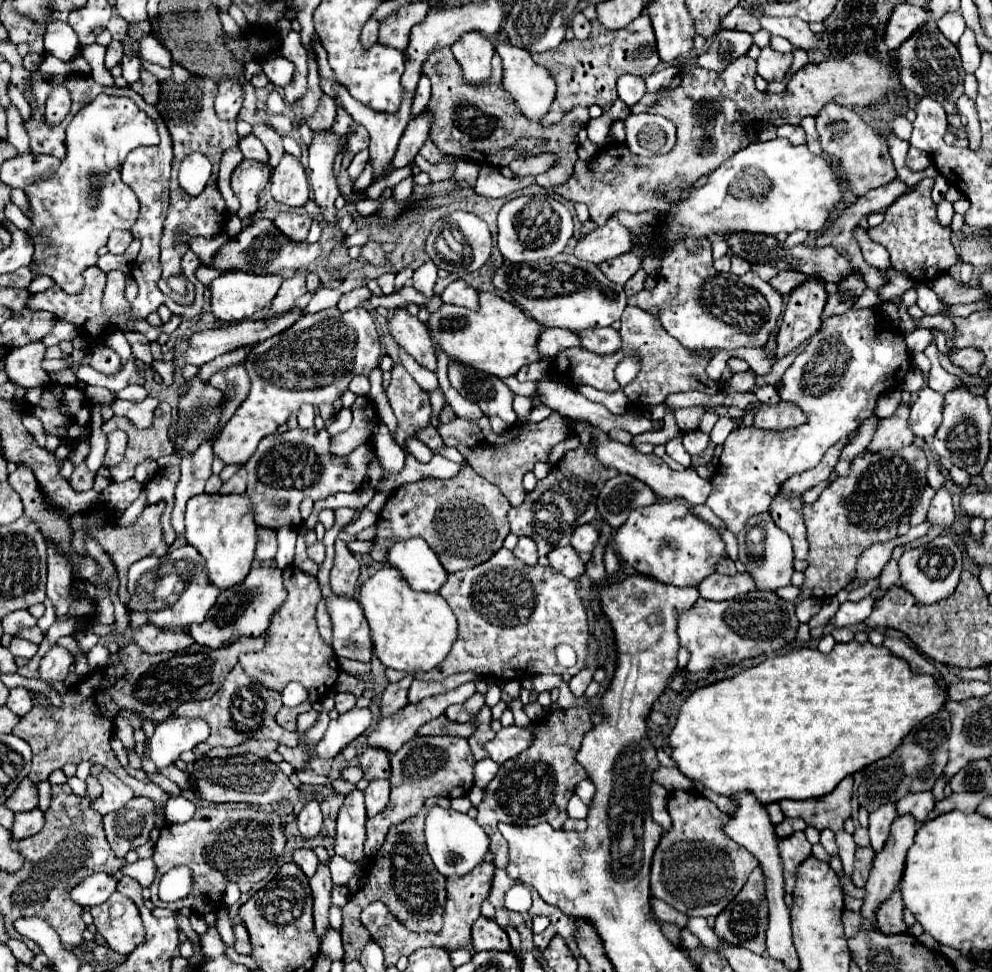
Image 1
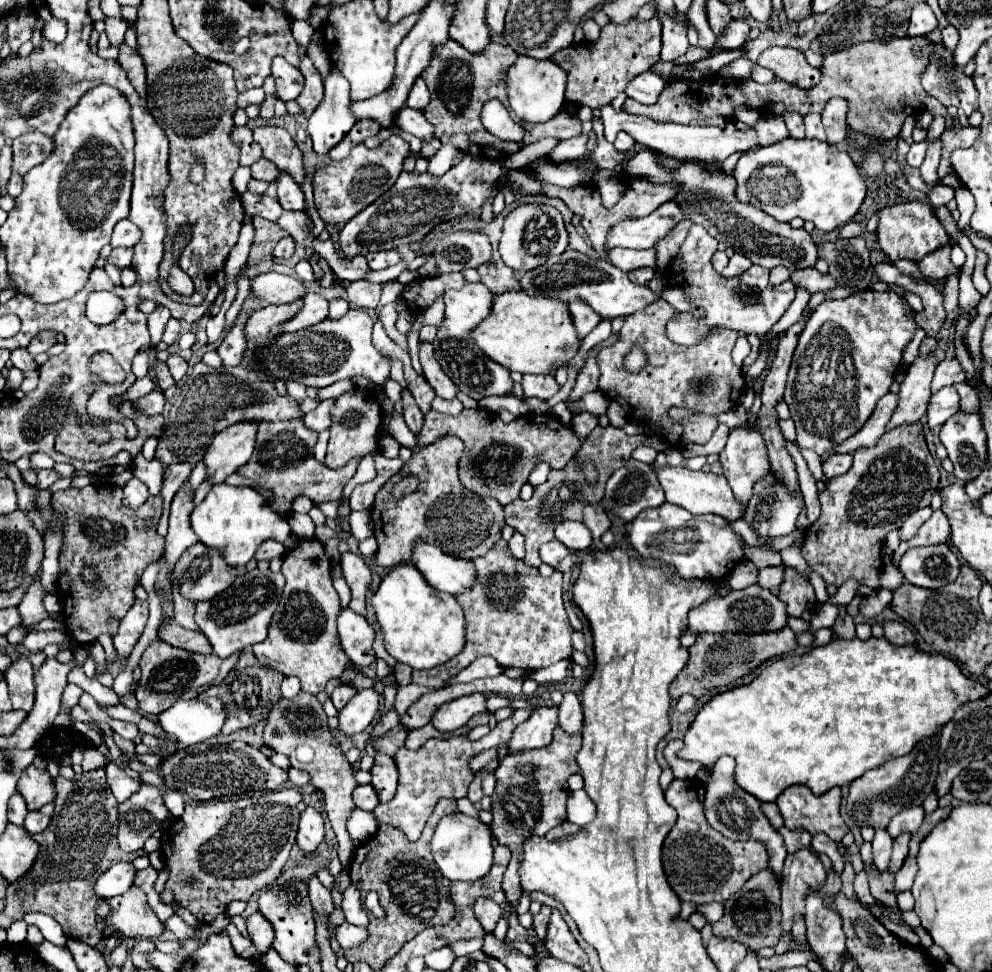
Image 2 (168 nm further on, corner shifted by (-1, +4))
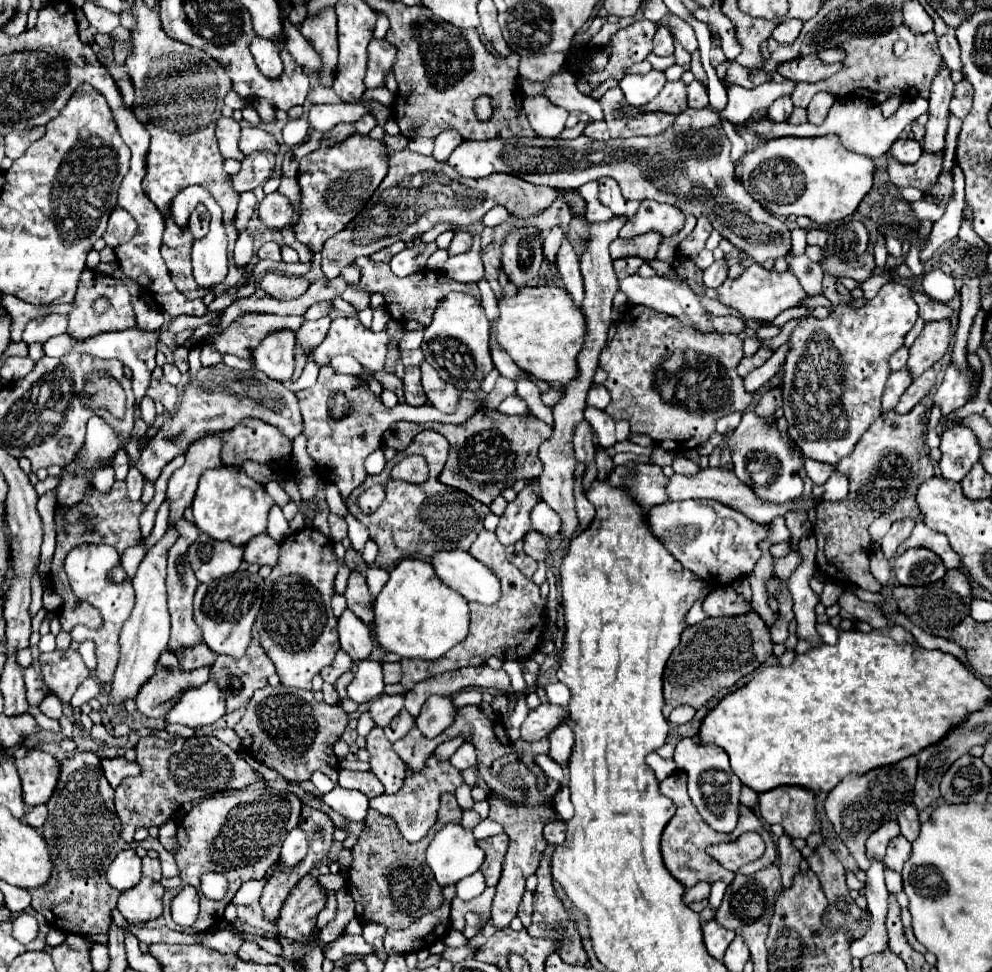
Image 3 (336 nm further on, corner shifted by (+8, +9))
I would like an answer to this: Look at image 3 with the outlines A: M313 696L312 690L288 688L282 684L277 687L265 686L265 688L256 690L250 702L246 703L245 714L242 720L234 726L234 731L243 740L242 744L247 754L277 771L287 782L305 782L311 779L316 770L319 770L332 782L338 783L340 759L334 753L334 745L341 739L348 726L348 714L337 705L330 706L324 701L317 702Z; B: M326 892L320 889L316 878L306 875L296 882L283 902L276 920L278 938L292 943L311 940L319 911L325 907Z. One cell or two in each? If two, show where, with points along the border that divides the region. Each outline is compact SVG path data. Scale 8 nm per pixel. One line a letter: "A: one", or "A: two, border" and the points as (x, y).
A: one
B: one

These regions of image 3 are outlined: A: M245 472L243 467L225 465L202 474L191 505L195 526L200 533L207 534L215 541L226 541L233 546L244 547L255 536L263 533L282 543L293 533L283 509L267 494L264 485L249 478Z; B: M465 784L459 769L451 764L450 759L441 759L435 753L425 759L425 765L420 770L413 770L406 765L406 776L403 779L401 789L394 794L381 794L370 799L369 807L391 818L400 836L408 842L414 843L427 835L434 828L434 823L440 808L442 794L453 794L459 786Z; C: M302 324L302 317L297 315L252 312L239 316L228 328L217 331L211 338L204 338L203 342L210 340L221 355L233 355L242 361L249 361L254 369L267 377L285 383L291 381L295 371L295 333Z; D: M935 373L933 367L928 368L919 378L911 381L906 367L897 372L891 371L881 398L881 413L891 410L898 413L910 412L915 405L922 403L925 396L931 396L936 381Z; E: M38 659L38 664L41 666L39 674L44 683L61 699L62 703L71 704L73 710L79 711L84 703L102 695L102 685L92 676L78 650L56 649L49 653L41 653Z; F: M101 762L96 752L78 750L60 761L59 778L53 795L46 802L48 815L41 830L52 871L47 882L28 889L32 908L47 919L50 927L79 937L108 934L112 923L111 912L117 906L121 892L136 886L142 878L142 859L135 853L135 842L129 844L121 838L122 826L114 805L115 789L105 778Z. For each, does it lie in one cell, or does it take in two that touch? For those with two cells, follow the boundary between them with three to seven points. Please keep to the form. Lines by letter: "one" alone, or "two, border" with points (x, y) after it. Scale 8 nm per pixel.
A: two, border (274, 502), (267, 514), (266, 532)
B: one
C: two, border (294, 333), (290, 329), (280, 329), (269, 333), (253, 350), (254, 364)
D: two, border (912, 381), (904, 390), (894, 409)
E: two, border (91, 676), (74, 691), (69, 702)
F: two, border (133, 848), (123, 849), (108, 864), (104, 872), (106, 882), (120, 892)

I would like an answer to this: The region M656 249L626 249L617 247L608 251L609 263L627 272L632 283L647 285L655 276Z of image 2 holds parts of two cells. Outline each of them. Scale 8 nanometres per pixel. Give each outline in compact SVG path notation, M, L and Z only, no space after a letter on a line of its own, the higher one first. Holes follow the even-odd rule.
M617 247L608 251L607 261L618 269L629 272L642 267L656 268L656 260L656 249L634 250Z
M642 267L633 271L627 272L628 278L632 280L632 283L647 285L650 280L655 276L655 268L653 267Z

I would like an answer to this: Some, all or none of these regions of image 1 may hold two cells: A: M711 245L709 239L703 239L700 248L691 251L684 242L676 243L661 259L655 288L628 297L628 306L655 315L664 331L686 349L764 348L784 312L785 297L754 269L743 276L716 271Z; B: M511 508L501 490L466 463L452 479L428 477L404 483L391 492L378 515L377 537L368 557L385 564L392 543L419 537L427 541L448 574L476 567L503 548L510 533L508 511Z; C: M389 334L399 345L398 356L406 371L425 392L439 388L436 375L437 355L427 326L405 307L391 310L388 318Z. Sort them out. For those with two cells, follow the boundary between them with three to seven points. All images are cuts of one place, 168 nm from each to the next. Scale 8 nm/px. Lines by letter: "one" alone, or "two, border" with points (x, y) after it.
A: one
B: one
C: two, border (399, 348), (404, 348), (420, 364), (435, 372)

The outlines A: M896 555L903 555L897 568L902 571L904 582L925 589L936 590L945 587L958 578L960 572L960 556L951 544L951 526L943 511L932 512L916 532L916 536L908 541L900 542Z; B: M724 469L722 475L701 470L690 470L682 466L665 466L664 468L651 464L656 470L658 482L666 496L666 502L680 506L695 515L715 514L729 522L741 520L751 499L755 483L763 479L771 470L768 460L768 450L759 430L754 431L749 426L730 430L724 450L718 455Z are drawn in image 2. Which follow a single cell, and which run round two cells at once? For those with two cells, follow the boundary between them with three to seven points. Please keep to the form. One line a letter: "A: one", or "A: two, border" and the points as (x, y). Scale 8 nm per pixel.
A: two, border (951, 546), (945, 543), (916, 546), (910, 548), (903, 555)
B: two, border (724, 474), (723, 476), (727, 480), (733, 495), (745, 505)

